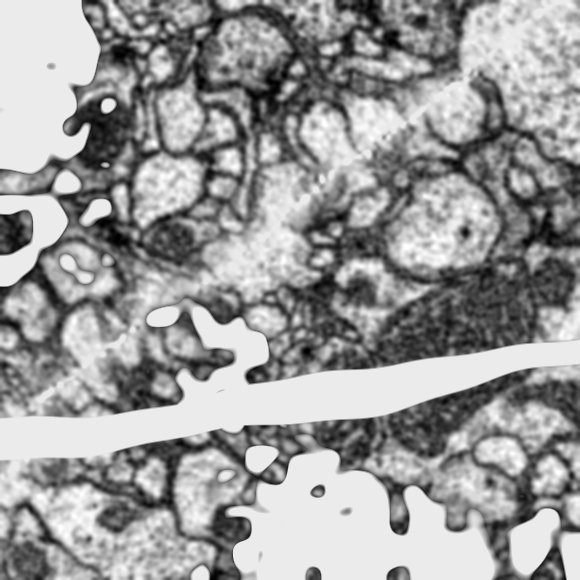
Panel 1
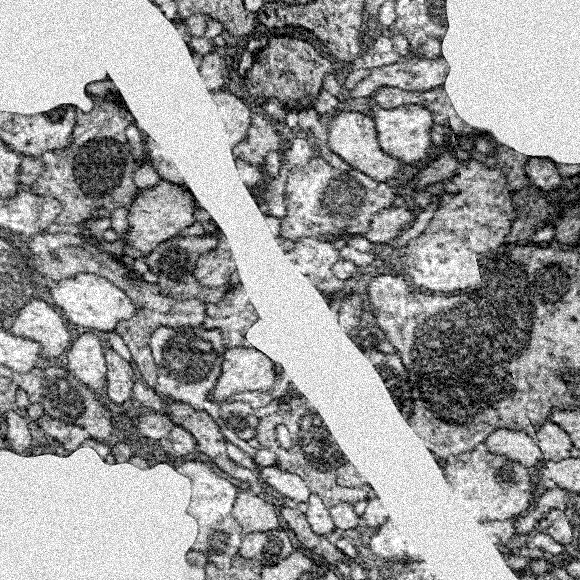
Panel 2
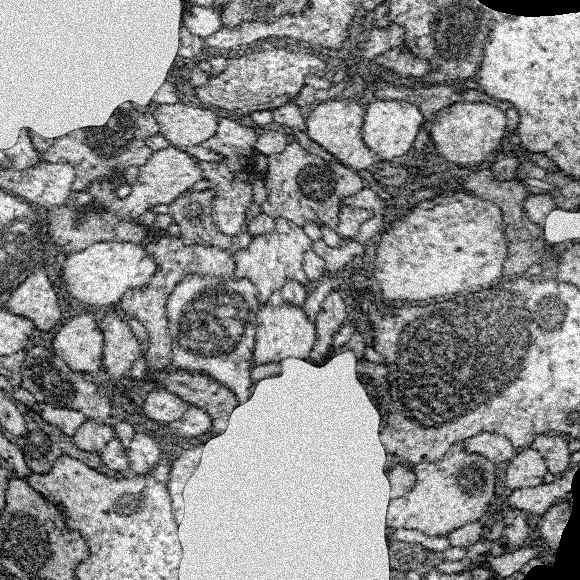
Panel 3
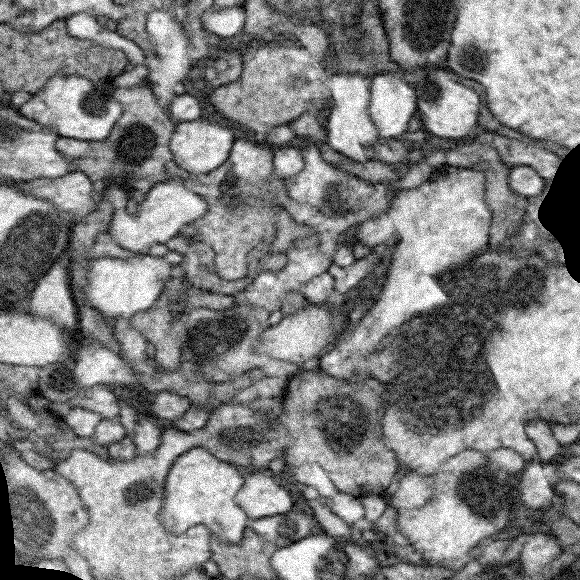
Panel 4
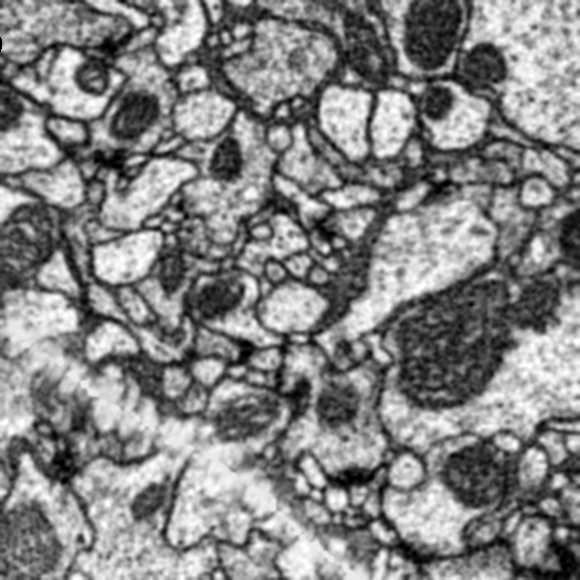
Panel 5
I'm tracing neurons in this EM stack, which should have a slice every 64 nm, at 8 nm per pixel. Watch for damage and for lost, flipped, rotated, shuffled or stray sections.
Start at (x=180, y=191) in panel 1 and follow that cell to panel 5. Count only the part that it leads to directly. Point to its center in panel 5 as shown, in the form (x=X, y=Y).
(x=146, y=197)

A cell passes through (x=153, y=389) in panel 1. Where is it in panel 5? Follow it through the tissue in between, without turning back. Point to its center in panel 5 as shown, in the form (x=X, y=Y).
(x=175, y=382)

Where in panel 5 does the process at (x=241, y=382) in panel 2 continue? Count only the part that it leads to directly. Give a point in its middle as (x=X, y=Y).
(x=293, y=307)

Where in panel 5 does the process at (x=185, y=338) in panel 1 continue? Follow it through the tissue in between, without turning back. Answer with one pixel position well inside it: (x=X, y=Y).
(x=228, y=304)

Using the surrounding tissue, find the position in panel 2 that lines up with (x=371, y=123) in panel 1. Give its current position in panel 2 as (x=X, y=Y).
(x=397, y=130)

